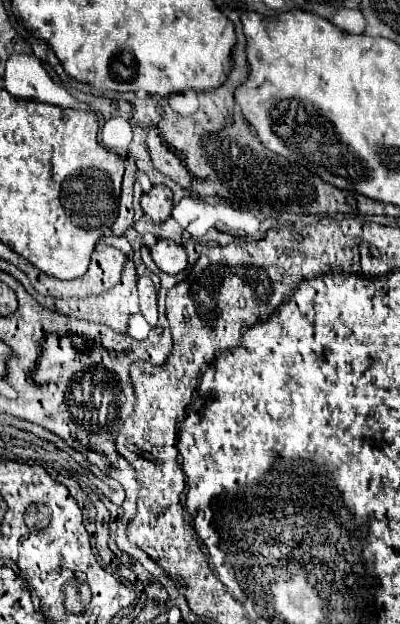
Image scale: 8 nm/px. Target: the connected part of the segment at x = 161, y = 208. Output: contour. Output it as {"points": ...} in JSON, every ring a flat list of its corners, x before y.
{"points":[[153,185,151,191,143,193,141,207,155,223,165,221,173,209,173,193,167,185]]}

